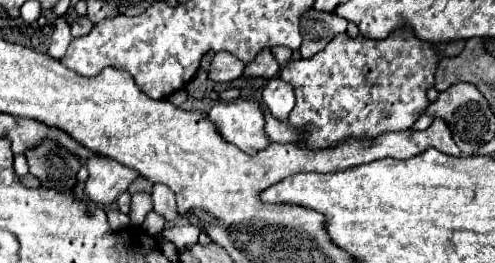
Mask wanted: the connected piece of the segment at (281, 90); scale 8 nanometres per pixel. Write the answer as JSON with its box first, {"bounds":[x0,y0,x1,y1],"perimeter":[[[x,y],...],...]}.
{"bounds":[262,77,294,119],"perimeter":[[[274,77],[262,91],[262,103],[270,109],[274,119],[286,119],[288,113],[294,109],[294,91],[292,85]]]}

